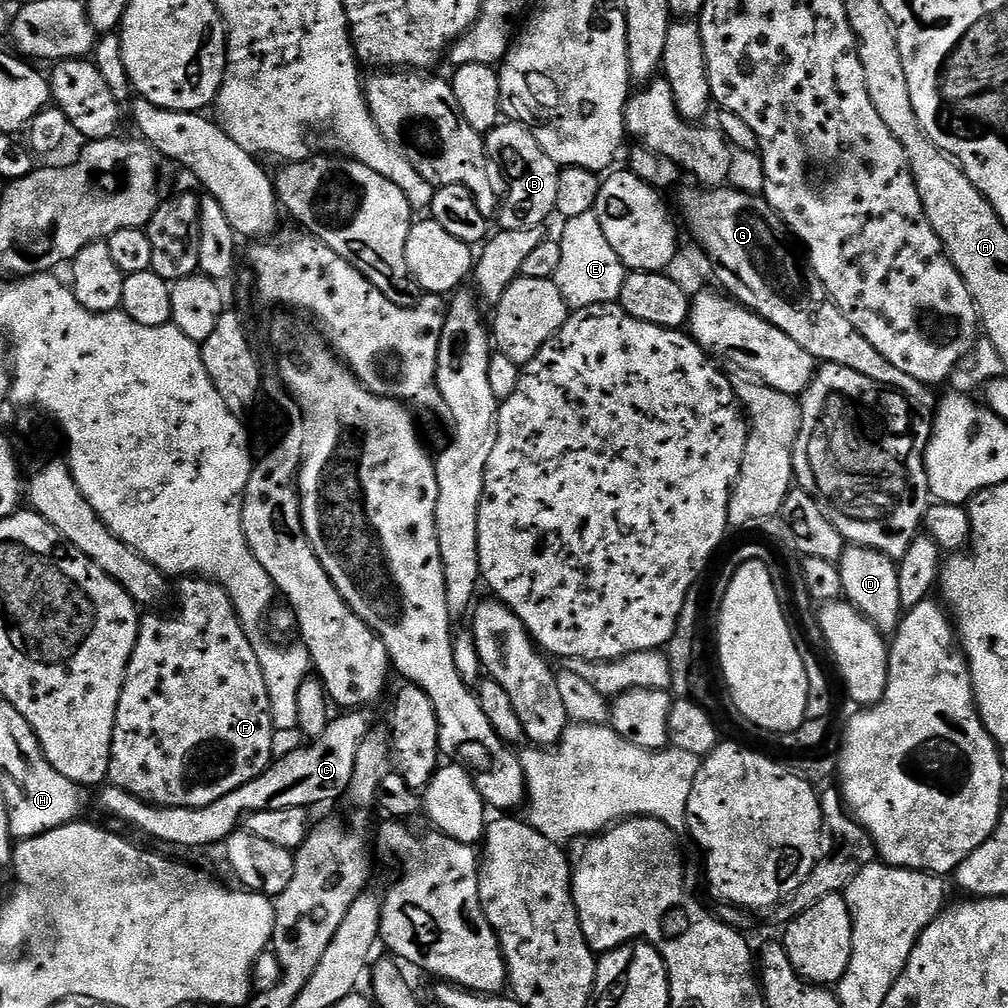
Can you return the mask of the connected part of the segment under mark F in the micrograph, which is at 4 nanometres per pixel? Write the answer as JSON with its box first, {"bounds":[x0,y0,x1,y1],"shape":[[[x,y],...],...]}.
{"bounds":[108,578,274,808],"shape":[[[184,578],[179,581],[179,584],[180,613],[178,613],[177,616],[156,616],[160,614],[148,614],[148,616],[145,615],[143,619],[141,619],[136,645],[134,646],[132,657],[128,663],[128,669],[126,670],[122,694],[118,698],[118,710],[116,711],[116,721],[114,722],[114,738],[112,739],[112,761],[110,762],[110,770],[108,771],[108,780],[111,781],[115,787],[126,790],[130,794],[137,796],[138,799],[144,800],[147,804],[155,804],[157,808],[201,808],[202,806],[210,806],[210,802],[218,802],[218,798],[230,794],[230,790],[238,790],[238,786],[246,786],[246,782],[258,778],[274,759],[274,753],[272,753],[272,736],[274,737],[274,729],[272,727],[272,711],[270,710],[270,694],[266,690],[266,678],[262,678],[262,666],[258,666],[258,654],[254,654],[254,646],[250,642],[246,630],[241,626],[240,619],[236,617],[236,607],[230,598],[230,594],[224,592],[222,585],[203,578]]]}

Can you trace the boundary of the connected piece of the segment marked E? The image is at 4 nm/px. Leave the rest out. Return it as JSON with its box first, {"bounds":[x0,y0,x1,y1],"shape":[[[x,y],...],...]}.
{"bounds":[554,211,626,309],"shape":[[[595,211],[564,220],[562,226],[564,233],[559,233],[558,236],[562,246],[562,259],[554,279],[569,309],[589,308],[619,301],[626,269],[618,254],[614,254],[614,246],[606,242],[606,234],[602,234],[602,226]]]}

